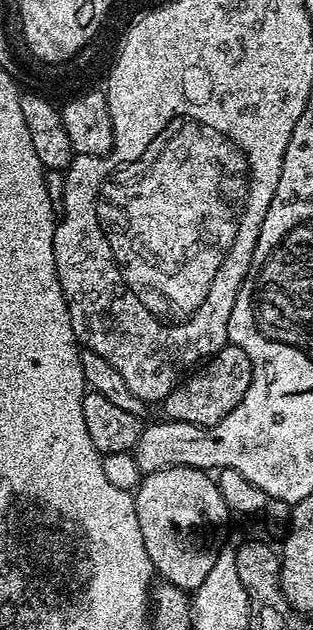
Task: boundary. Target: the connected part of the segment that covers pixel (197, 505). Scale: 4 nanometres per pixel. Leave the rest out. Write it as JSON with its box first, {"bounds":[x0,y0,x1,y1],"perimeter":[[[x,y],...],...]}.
{"bounds":[133,465,227,591],"perimeter":[[[186,465],[160,469],[142,476],[133,499],[135,515],[139,515],[139,531],[143,531],[143,547],[147,547],[147,555],[151,559],[154,570],[168,584],[176,589],[192,591],[207,579],[207,571],[211,571],[211,563],[215,563],[217,550],[223,544],[221,532],[225,529],[227,510],[223,503],[223,495],[219,495],[216,480],[206,470],[189,469]]]}

